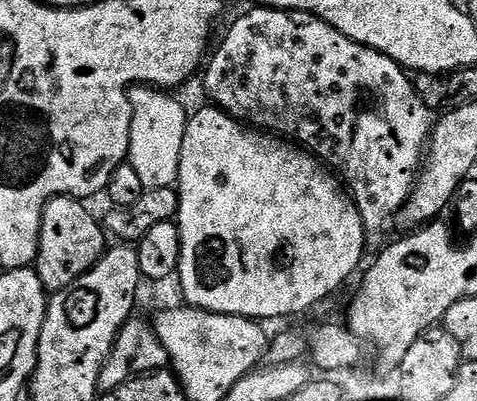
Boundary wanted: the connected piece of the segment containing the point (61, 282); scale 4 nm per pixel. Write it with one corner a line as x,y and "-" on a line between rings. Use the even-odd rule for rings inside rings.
54,197
43,208
41,231
39,232
39,250
33,266
48,294
60,293
69,287
81,275
85,275
103,258
105,229
99,221
86,209
84,202
77,197

